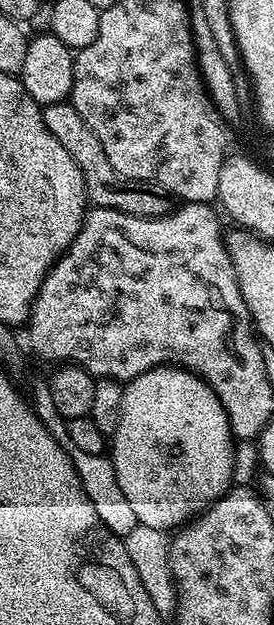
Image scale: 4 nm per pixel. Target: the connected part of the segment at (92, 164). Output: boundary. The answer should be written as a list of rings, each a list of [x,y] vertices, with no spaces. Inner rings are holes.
[[[62,101],[44,105],[42,110],[45,127],[53,131],[57,143],[61,143],[61,147],[69,151],[73,163],[81,167],[81,175],[85,179],[87,188],[87,199],[92,206],[100,209],[116,209],[138,217],[166,217],[171,212],[173,198],[160,185],[125,179],[121,171],[114,169],[113,163],[109,163],[109,158],[105,156],[105,147],[101,147],[101,139],[93,135],[93,127],[89,127],[89,123],[85,123],[85,119],[77,115],[77,111],[70,103]]]

